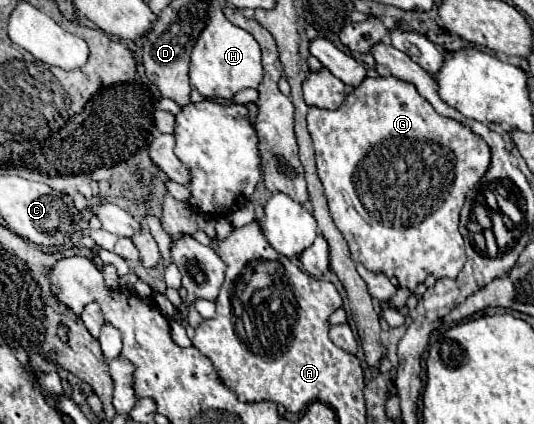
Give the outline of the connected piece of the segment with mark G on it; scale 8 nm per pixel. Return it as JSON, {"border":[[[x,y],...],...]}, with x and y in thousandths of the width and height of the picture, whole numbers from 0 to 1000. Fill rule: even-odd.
{"border":[[[725,179],[725,184],[684,184],[646,231],[646,241],[635,255],[627,255],[627,259],[582,250],[579,264],[575,264],[575,297],[579,297],[579,316],[586,325],[586,340],[590,340],[594,410],[597,410],[597,425],[601,425],[605,443],[609,443],[609,467],[612,467],[612,481],[616,481],[616,500],[620,500],[620,514],[624,514],[627,533],[635,538],[635,547],[642,552],[642,561],[646,561],[646,571],[654,580],[657,613],[680,623],[687,637],[695,637],[702,646],[717,642],[725,656],[740,651],[747,660],[747,675],[751,679],[766,679],[770,689],[800,651],[815,651],[818,660],[826,660],[826,656],[856,656],[856,646],[867,637],[871,608],[875,608],[871,604],[867,557],[860,547],[860,505],[863,505],[863,491],[867,491],[875,453],[901,425],[901,415],[919,392],[919,354],[916,354],[912,335],[901,321],[886,316],[886,307],[878,297],[818,269],[811,259],[811,250],[803,250],[803,241],[796,241],[796,231],[788,231],[781,222],[777,203],[766,203],[766,193],[751,193],[751,189],[736,184],[736,179]],[[650,472],[672,472],[672,500]]]}

